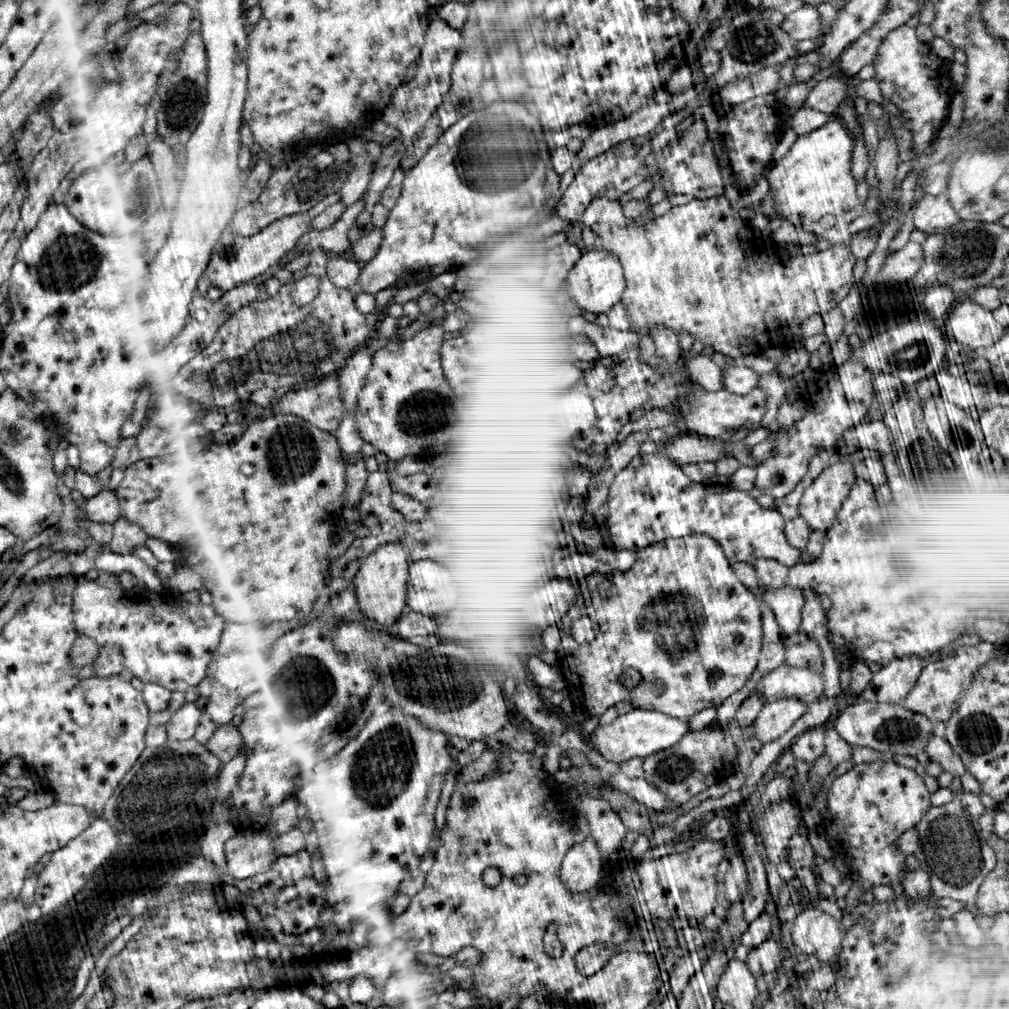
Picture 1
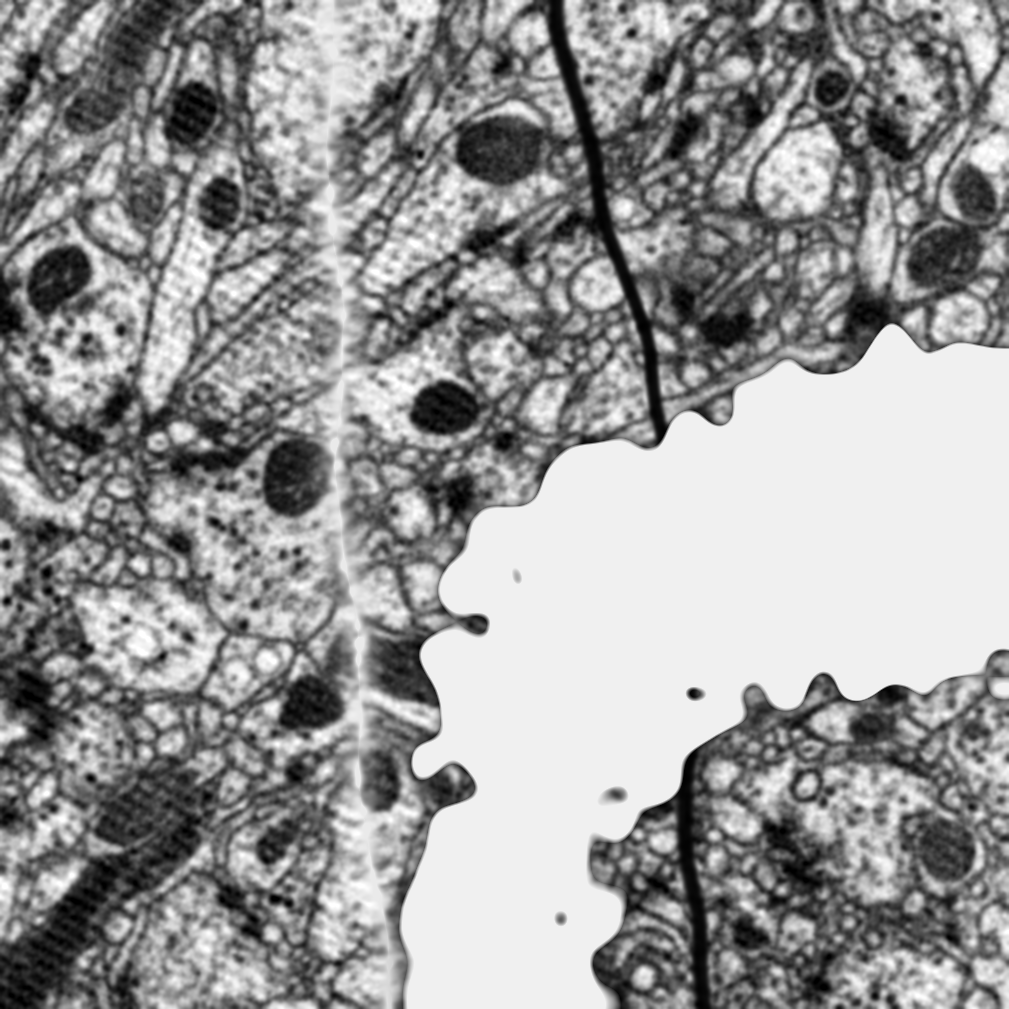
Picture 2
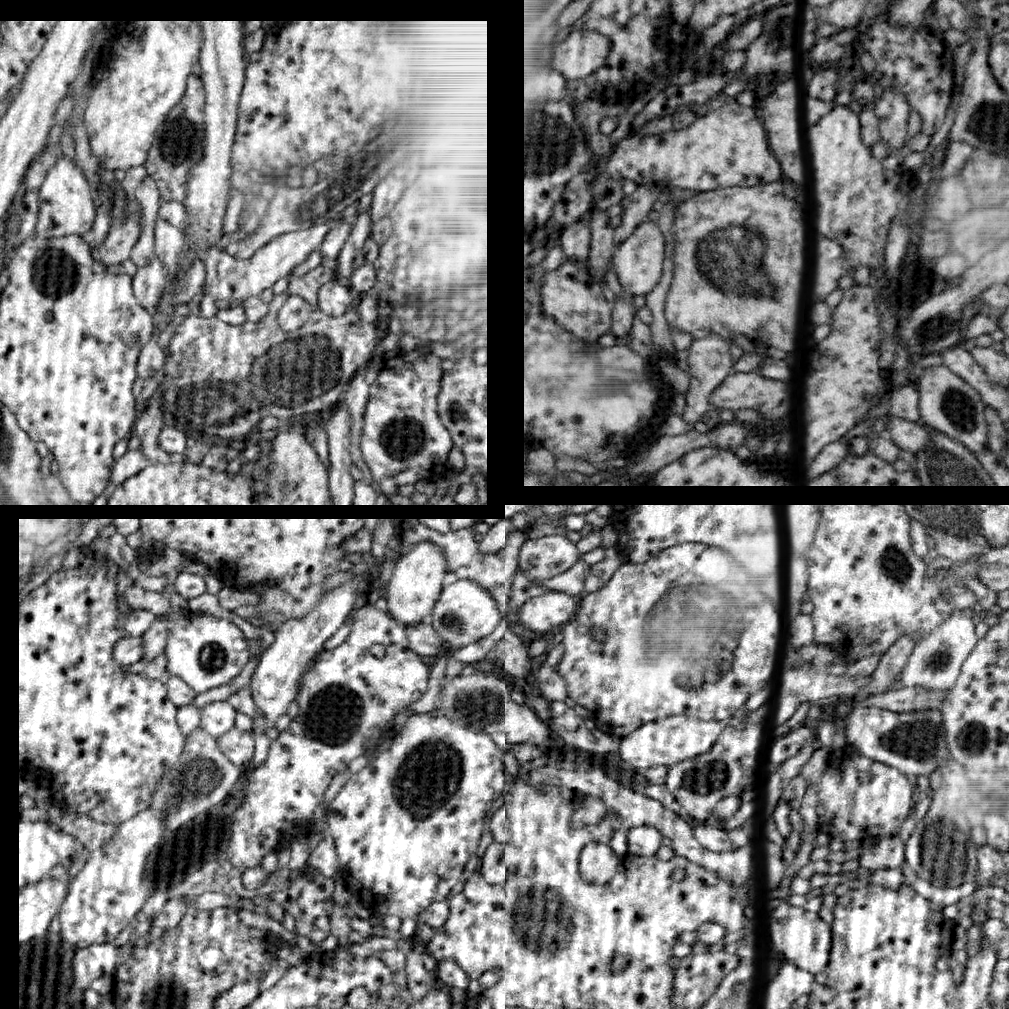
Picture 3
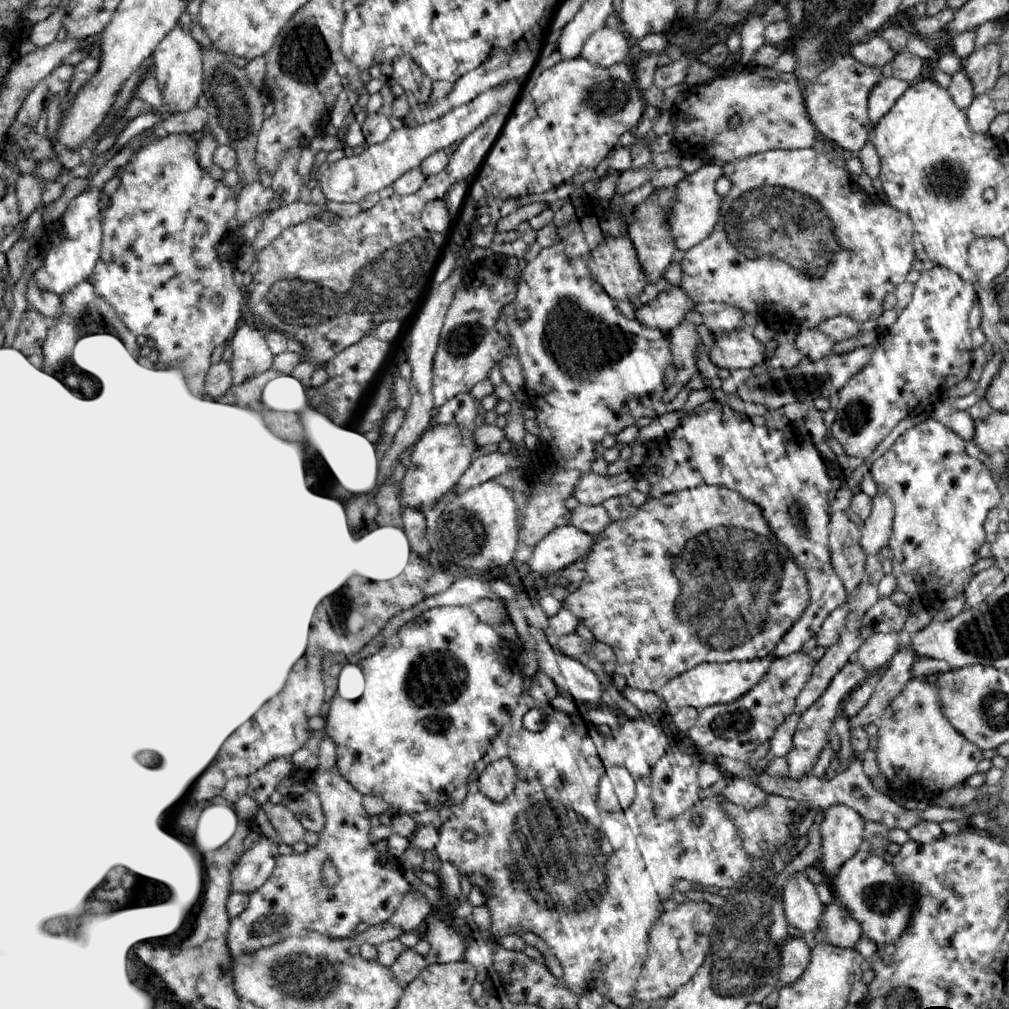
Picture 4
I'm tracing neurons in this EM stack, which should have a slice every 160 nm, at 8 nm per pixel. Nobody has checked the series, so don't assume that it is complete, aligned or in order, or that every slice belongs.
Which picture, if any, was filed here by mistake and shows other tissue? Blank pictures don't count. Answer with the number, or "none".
none

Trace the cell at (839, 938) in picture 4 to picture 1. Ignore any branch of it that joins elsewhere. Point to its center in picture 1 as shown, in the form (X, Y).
(768, 957)

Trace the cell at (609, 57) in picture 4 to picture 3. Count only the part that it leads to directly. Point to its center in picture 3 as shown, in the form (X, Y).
(541, 84)

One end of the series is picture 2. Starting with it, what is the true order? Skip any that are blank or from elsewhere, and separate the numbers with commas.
2, 1, 3, 4

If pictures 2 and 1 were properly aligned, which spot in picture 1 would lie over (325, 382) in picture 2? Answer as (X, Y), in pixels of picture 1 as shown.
(314, 365)

